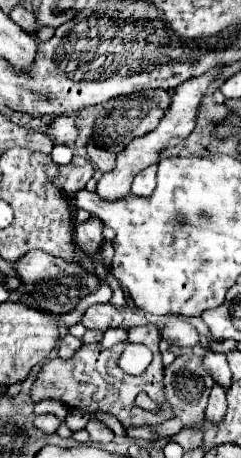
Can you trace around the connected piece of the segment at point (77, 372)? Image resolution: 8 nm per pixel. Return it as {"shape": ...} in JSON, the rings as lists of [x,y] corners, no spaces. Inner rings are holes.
{"shape":[[[141,325],[141,327],[129,329],[129,337],[111,349],[103,349],[99,343],[81,345],[81,349],[71,359],[57,357],[57,359],[43,363],[35,383],[31,387],[31,397],[35,403],[41,399],[59,399],[69,407],[79,407],[79,409],[87,409],[87,411],[103,411],[103,413],[115,415],[123,423],[123,427],[157,425],[165,419],[171,419],[173,417],[171,407],[169,407],[169,403],[165,403],[165,397],[163,397],[163,363],[161,363],[161,353],[159,353],[159,341],[161,341],[161,333],[155,325]],[[129,343],[143,343],[153,351],[151,365],[139,377],[127,375],[117,363],[125,345],[129,345]],[[141,391],[145,391],[153,401],[157,401],[161,405],[159,413],[151,413],[151,411],[135,407],[135,403],[133,403],[135,395]]]}

